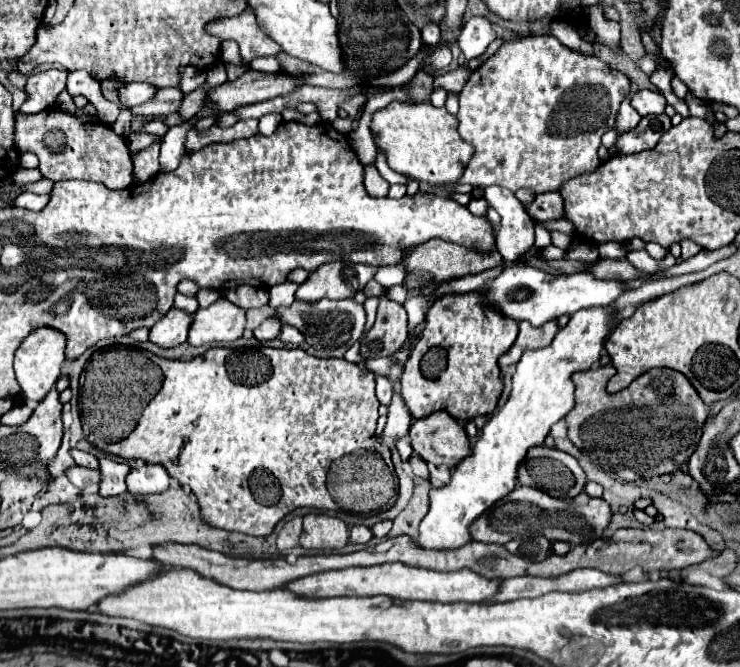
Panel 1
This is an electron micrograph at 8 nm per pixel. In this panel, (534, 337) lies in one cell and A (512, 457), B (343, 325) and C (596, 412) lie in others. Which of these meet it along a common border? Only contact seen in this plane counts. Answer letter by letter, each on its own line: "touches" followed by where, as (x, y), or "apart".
A: touches (539, 347)
B: apart
C: apart

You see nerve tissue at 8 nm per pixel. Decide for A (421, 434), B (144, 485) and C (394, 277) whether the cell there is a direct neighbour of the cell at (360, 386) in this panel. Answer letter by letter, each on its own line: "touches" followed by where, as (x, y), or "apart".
A: apart
B: touches (162, 467)
C: apart

